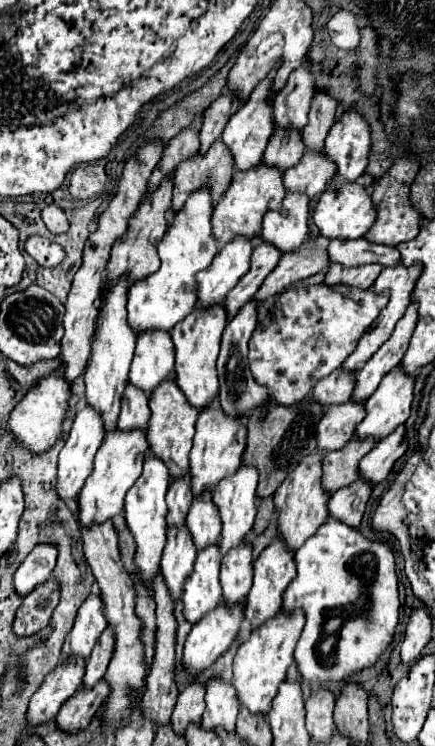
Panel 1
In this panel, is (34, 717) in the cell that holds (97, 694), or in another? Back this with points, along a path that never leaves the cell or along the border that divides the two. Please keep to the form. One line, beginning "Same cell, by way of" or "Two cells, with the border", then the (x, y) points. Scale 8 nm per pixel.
Two cells, with the border (55, 720), (56, 715), (59, 713), (59, 710), (61, 709), (61, 706), (63, 706), (63, 704), (83, 685)

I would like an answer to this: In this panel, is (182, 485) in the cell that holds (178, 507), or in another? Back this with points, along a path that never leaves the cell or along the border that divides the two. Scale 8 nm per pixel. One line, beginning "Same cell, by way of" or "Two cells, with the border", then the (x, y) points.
Same cell, by way of (180, 496)

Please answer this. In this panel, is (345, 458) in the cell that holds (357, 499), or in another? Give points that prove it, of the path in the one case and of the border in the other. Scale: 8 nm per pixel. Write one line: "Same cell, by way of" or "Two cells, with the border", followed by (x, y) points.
Two cells, with the border (330, 495), (338, 493), (340, 489), (344, 489), (347, 486), (350, 486), (353, 482), (355, 482), (355, 480), (358, 480), (360, 477)

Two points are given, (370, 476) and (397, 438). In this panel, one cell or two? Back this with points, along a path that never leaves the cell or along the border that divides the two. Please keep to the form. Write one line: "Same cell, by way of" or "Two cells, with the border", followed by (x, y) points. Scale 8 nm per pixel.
Same cell, by way of (370, 473)

